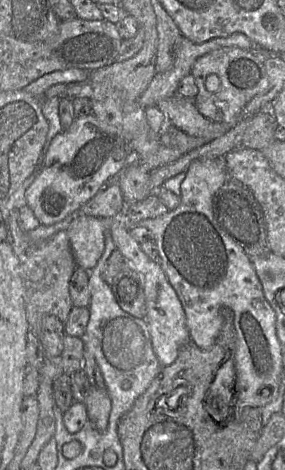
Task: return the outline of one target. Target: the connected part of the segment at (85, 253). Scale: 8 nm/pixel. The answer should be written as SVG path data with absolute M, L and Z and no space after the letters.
M79 215L67 229L77 268L91 271L97 265L105 248L105 230L112 224L112 217Z

